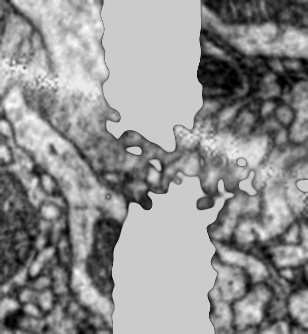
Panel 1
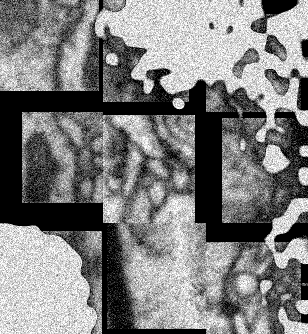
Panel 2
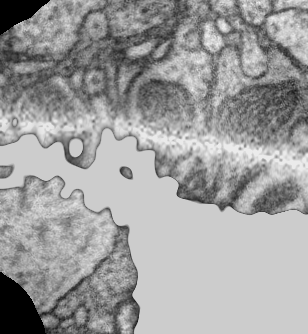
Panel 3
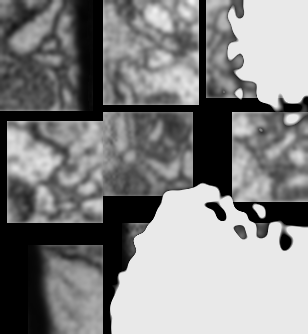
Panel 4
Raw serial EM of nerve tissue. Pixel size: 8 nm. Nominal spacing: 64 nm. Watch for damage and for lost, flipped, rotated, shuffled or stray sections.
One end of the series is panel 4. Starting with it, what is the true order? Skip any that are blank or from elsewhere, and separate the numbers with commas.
4, 3, 2, 1

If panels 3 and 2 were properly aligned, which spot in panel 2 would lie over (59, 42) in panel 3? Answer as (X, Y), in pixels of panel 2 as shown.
(258, 190)

